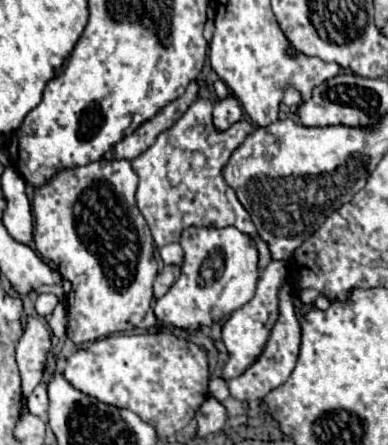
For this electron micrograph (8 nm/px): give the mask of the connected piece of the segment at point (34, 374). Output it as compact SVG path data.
M30 317L24 325L24 335L16 345L16 363L22 377L22 395L28 397L44 377L44 363L50 351L50 333L44 325Z

